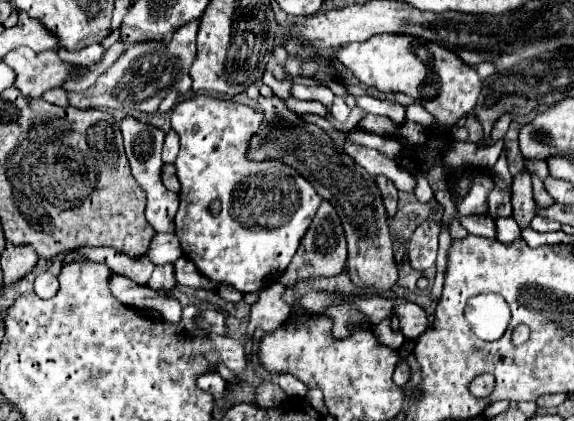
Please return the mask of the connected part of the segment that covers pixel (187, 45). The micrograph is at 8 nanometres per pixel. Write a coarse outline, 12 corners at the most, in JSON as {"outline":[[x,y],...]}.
{"outline":[[198,20],[132,44],[74,108],[156,112],[192,88]]}

